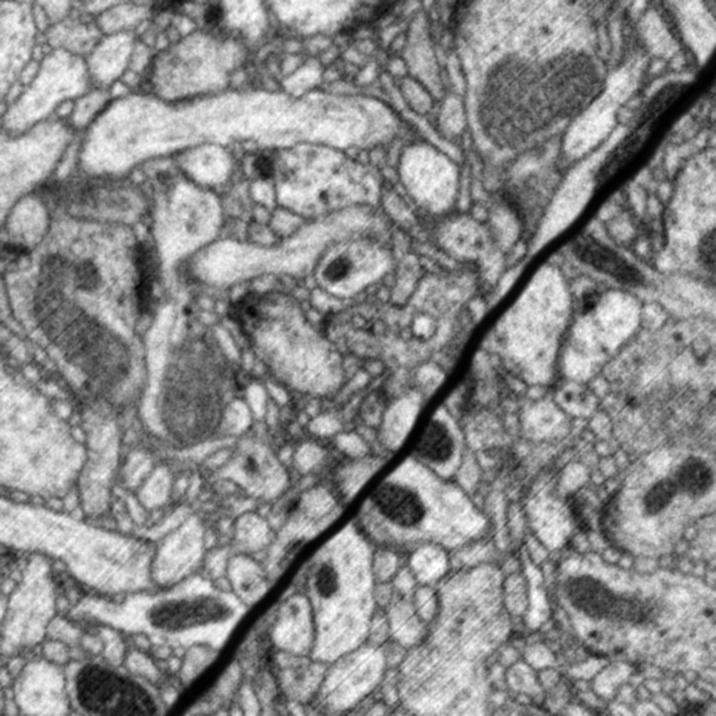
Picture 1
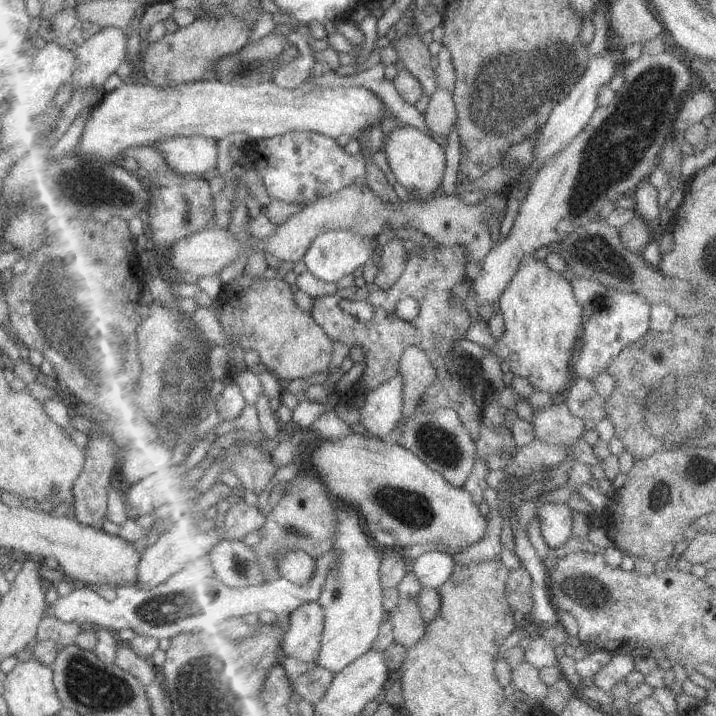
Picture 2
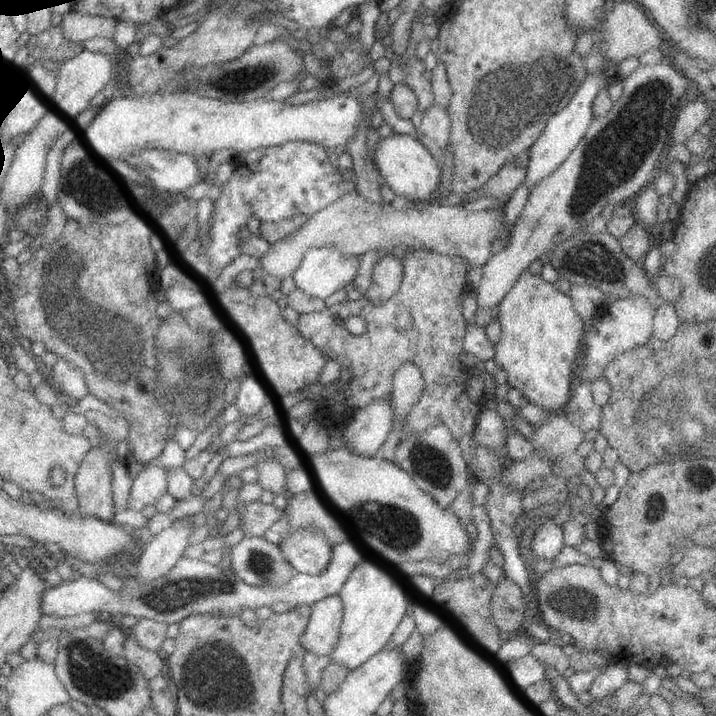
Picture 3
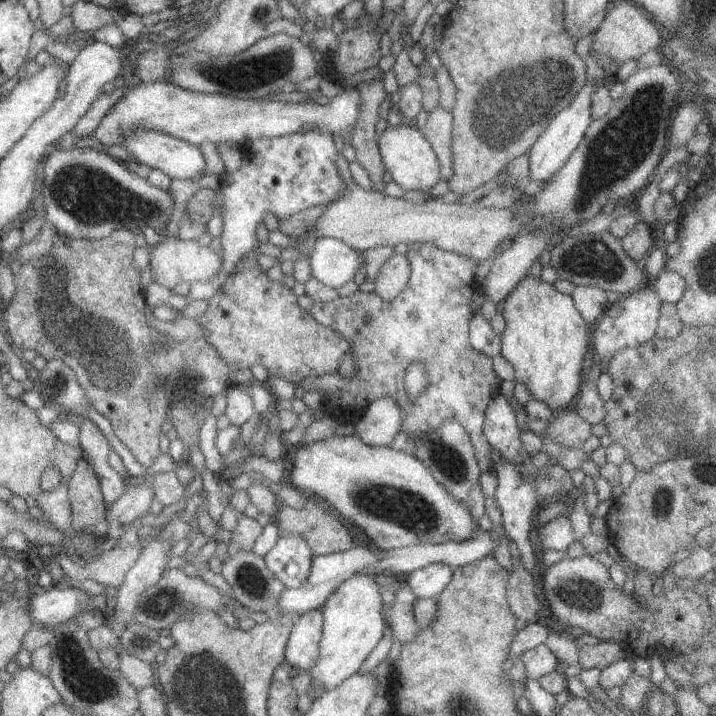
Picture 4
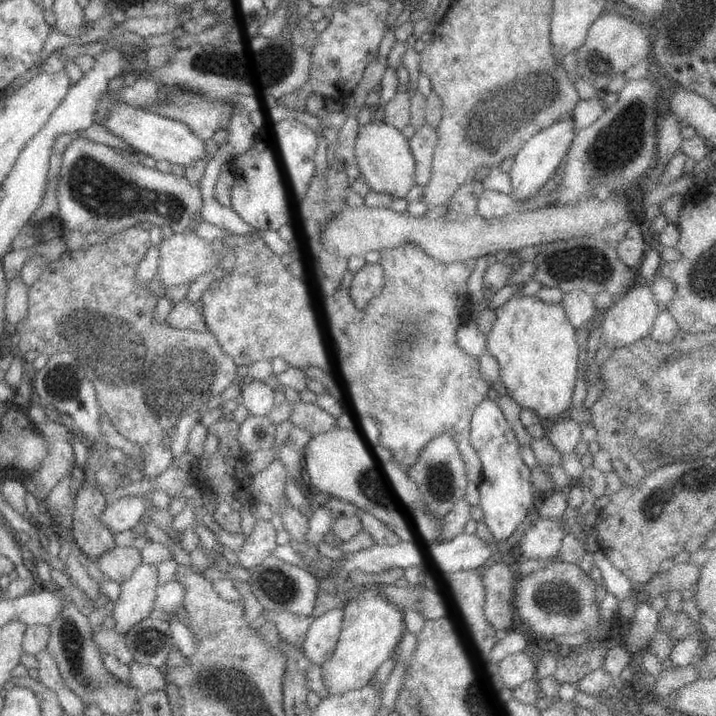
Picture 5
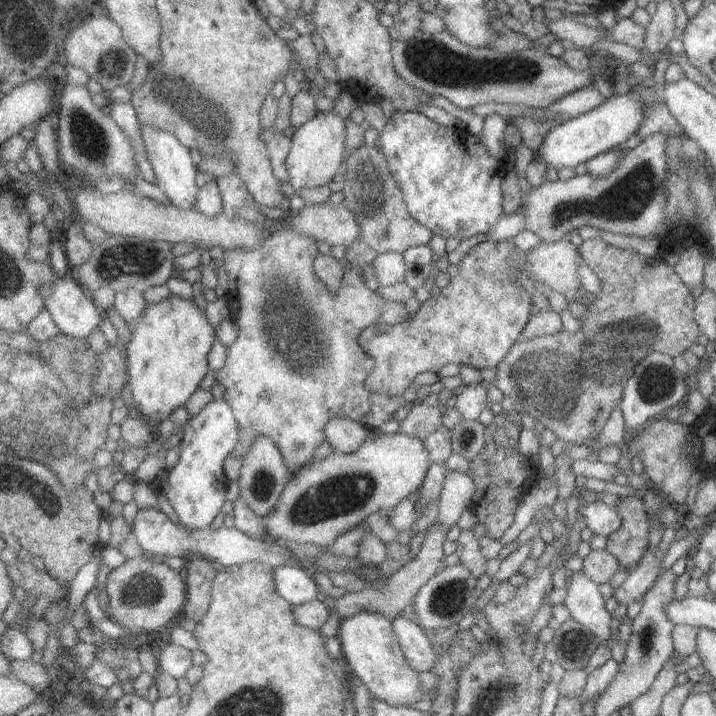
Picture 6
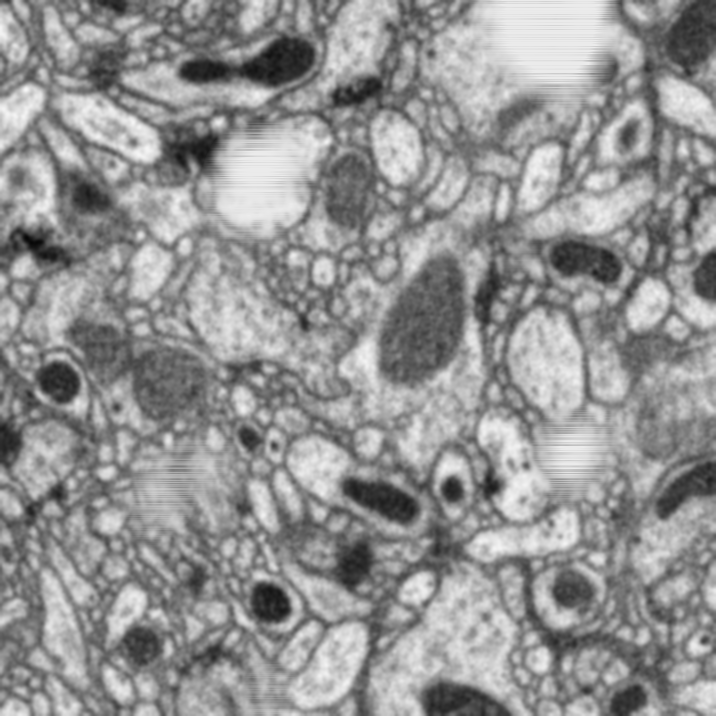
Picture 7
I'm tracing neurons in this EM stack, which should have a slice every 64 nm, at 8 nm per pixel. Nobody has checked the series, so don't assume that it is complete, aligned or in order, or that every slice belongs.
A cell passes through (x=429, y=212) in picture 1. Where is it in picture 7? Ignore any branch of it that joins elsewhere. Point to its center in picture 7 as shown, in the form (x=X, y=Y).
(x=396, y=147)

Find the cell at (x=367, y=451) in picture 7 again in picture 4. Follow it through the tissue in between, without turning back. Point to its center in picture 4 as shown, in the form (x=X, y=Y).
(x=380, y=424)

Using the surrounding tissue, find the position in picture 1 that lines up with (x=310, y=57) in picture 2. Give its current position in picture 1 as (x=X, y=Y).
(x=316, y=66)

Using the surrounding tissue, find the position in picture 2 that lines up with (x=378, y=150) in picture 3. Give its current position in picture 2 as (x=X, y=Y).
(x=383, y=139)

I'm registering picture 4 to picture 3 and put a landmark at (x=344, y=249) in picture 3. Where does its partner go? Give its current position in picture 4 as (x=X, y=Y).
(x=354, y=241)

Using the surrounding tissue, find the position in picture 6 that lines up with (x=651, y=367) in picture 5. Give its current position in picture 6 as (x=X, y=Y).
(x=56, y=364)

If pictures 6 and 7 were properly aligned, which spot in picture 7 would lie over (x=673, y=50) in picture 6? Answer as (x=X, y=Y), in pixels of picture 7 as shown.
(x=42, y=50)

